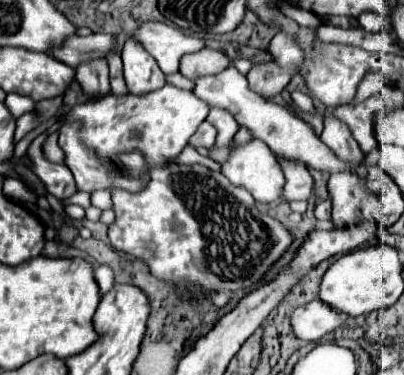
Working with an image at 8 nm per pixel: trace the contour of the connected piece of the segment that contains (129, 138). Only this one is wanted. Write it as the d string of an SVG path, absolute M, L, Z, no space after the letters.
M162 86L150 94L108 94L76 104L60 118L58 146L64 150L64 164L70 168L76 188L84 192L94 190L128 190L140 192L148 182L148 174L134 178L124 172L118 156L128 152L140 152L146 158L148 168L168 166L186 148L192 134L208 116L208 104L196 98L192 92L176 86Z

